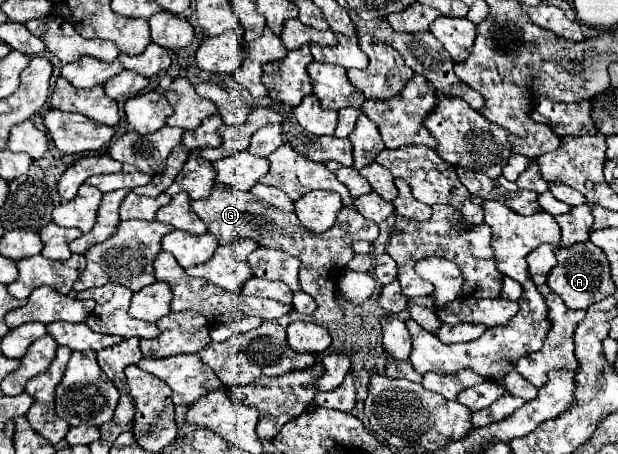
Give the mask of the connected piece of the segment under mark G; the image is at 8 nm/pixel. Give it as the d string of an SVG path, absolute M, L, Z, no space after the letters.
M215 186L211 196L205 200L193 200L191 208L195 214L203 218L209 232L217 236L219 244L229 244L241 238L253 238L263 248L275 248L293 254L301 260L301 288L313 296L317 302L317 310L313 312L313 320L317 324L337 322L343 316L343 306L337 298L337 280L343 266L355 256L351 242L353 240L377 240L379 228L375 222L367 222L357 210L343 208L337 216L337 222L323 234L315 234L307 230L295 212L283 212L275 206L267 206L267 202L255 198L251 192L243 190L227 190Z

